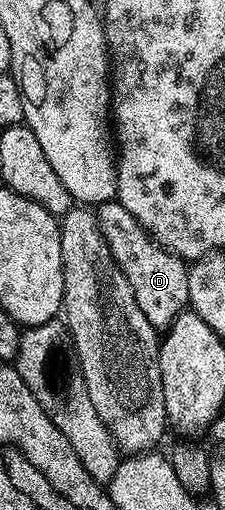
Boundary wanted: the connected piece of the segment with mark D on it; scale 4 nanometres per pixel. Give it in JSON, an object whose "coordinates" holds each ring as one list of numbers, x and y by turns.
{"coordinates":[[114,200,100,203,95,213,103,236,109,242,111,256,115,256,123,276,131,280,131,288,135,292,139,308,143,308,143,316,151,320,156,330,164,331,189,305,189,271,185,259,178,258,153,241,153,237,142,228,139,220,135,220,135,216,131,216,131,212,127,212,127,208,123,208,121,202]]}

